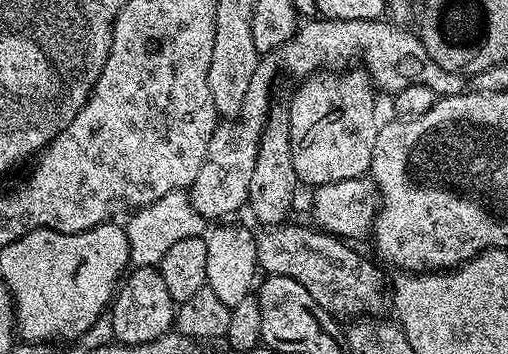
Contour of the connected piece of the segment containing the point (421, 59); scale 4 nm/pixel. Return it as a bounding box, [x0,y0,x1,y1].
[187,17,467,221]

